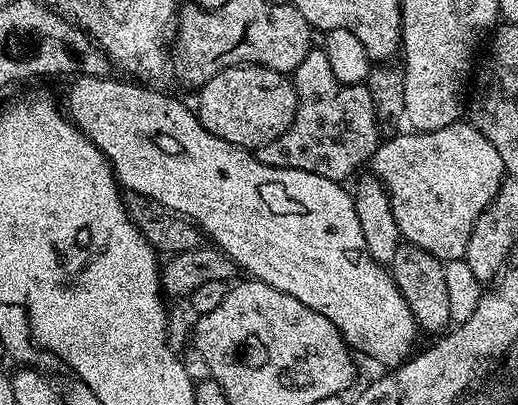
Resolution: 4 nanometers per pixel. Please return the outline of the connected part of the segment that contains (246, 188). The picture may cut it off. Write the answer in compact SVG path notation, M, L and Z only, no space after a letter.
M80 73L71 80L71 83L73 83L72 88L68 91L66 114L75 123L76 128L83 131L88 140L108 158L116 182L120 184L125 192L142 193L153 203L163 208L165 212L175 213L195 223L207 238L208 235L212 238L209 240L215 246L219 247L224 254L235 261L239 268L244 270L245 267L249 271L247 274L251 278L270 285L274 289L302 301L302 305L322 313L322 317L326 317L326 321L330 321L338 328L340 335L349 348L355 349L357 352L360 350L362 354L369 355L374 362L381 363L384 369L398 367L405 359L409 358L410 350L408 351L408 346L415 341L416 335L418 336L416 318L410 313L410 305L406 305L406 297L402 297L398 285L392 279L391 270L386 269L385 264L374 261L374 257L368 252L366 237L362 233L362 225L358 221L356 200L350 194L349 188L348 191L344 188L347 186L341 185L334 179L318 177L318 173L306 173L302 169L282 169L281 167L266 165L262 161L258 161L249 148L239 147L230 141L222 141L222 137L214 137L214 133L210 133L200 123L200 118L196 116L195 110L189 104L187 107L186 104L179 103L174 96L163 95L160 91L151 91L148 88L151 86L141 85L136 81L123 83L120 79L104 79L108 77L101 77L96 73L91 74L83 75L83 73Z

